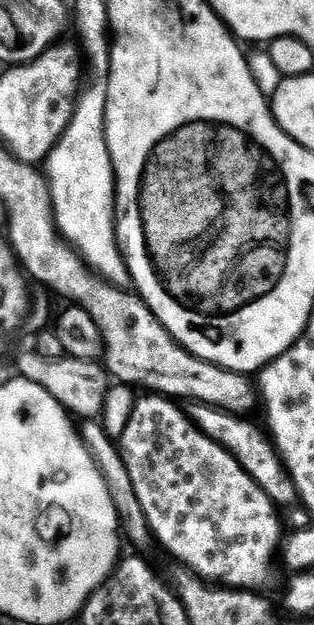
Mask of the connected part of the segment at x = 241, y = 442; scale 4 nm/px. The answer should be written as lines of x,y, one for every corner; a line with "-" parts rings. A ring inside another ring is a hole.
196,399
187,400
182,410
196,428
210,437
210,441
221,443
236,458
238,465
242,465
242,469
246,469
246,473
250,473
250,477
258,481
258,485
271,497
274,504
297,502
296,487
285,471
271,438
261,428
260,432
248,417
223,411
220,407
212,407
209,403
200,403

